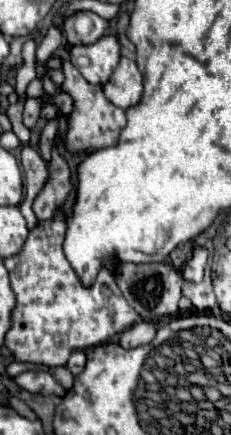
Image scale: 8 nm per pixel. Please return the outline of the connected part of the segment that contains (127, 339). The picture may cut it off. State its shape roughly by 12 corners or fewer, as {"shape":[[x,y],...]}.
{"shape":[[152,322],[122,332],[122,348],[146,346],[156,336]]}

